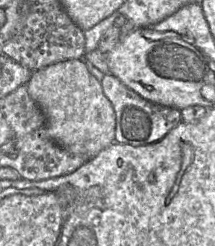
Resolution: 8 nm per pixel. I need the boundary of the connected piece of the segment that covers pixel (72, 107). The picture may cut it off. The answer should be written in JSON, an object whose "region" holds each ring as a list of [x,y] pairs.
{"region":[[[84,59],[59,62],[32,71],[27,83],[31,98],[39,105],[46,117],[48,134],[63,149],[73,155],[90,160],[115,142],[115,112],[104,95],[101,83],[89,72]]]}

